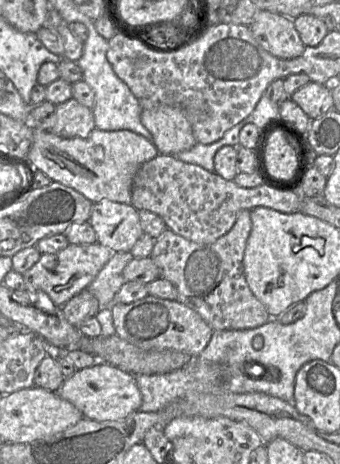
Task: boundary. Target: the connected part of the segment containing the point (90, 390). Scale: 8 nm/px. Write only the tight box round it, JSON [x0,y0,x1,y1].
[57,361,142,421]

